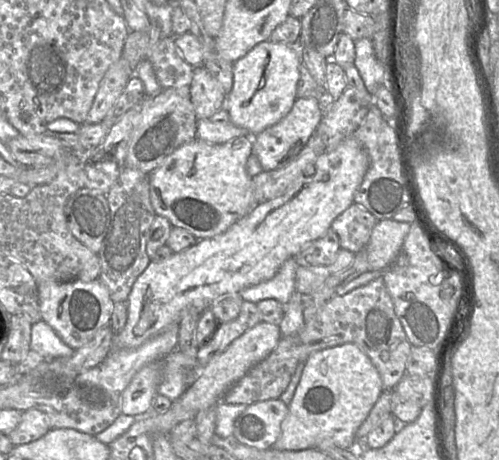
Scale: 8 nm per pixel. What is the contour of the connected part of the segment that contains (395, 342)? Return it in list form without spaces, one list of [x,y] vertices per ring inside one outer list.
[[[383,276],[349,293],[334,295],[296,334],[281,337],[273,351],[254,365],[222,397],[227,404],[246,404],[279,398],[287,388],[299,363],[317,350],[355,343],[371,360],[380,374],[383,389],[393,390],[406,374],[412,345],[398,319]]]

